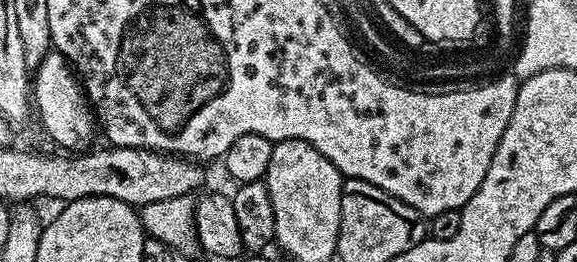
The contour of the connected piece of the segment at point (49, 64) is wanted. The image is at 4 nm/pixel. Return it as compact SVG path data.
M55 51L46 54L34 70L34 107L44 123L48 137L64 151L84 151L89 148L92 136L98 133L98 122L92 112L88 94L68 60Z

